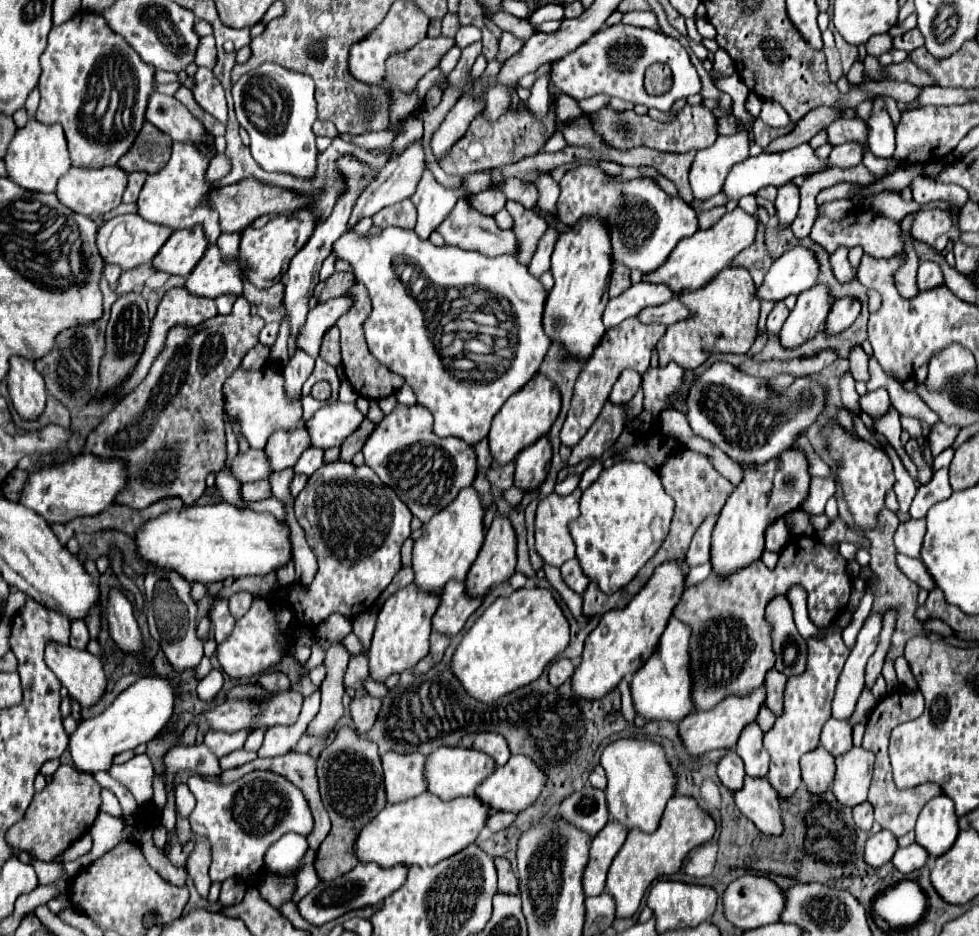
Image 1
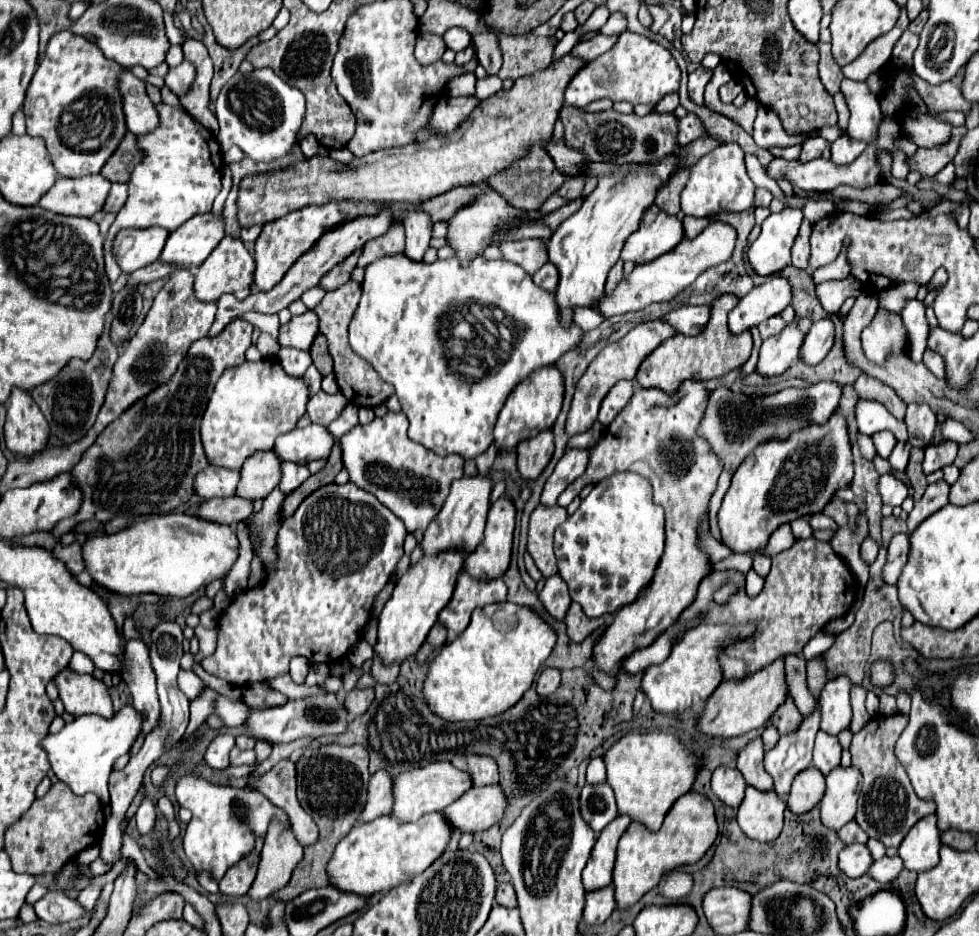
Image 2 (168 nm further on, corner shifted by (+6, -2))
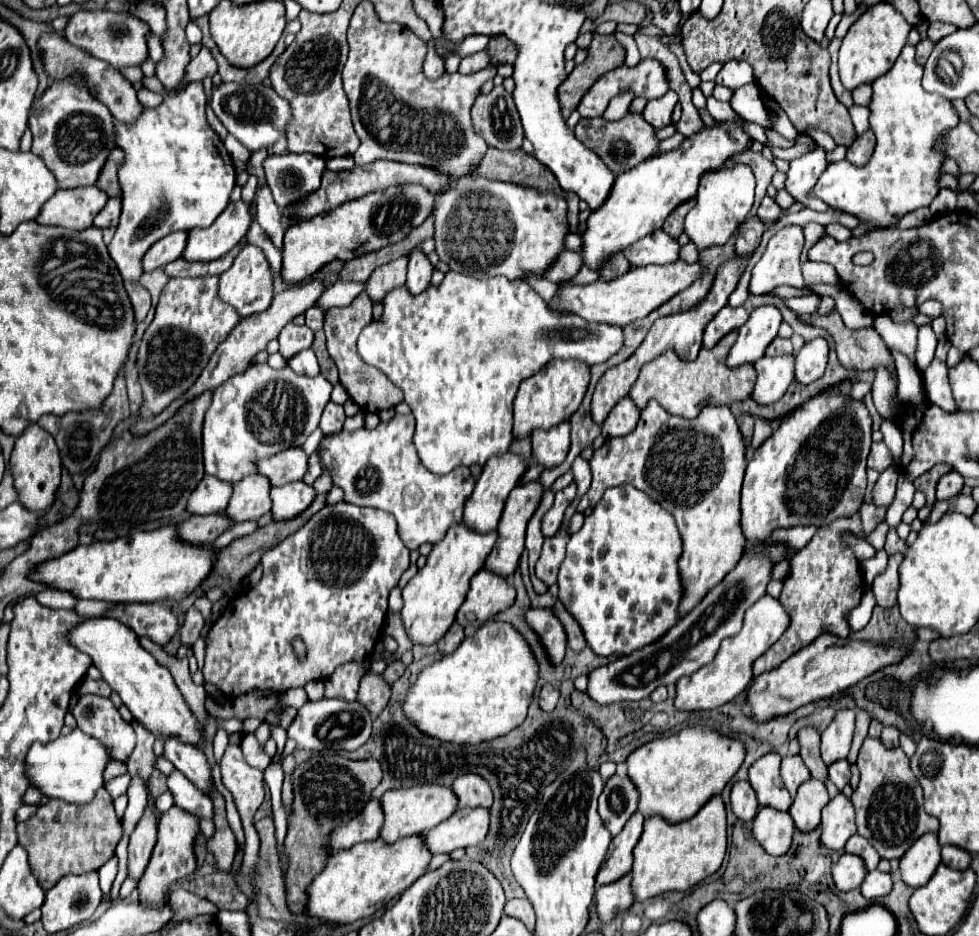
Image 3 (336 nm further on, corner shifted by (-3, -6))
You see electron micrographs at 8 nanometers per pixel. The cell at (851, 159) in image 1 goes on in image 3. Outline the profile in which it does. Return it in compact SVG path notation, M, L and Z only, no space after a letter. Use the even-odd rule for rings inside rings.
M867 130L865 134L857 136L853 146L847 150L847 160L855 166L865 166L871 158L873 150L875 150L875 134L871 130Z

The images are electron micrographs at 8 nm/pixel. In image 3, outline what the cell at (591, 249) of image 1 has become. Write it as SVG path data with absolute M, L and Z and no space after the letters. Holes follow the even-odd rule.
M715 122L713 126L703 128L697 134L685 138L679 148L665 154L655 154L639 166L619 174L609 198L587 220L587 230L583 234L585 264L593 270L599 270L599 266L609 256L651 234L655 228L661 228L665 218L679 204L695 198L699 178L705 172L723 168L729 158L749 148L751 136L743 130L743 126L739 126L737 122Z

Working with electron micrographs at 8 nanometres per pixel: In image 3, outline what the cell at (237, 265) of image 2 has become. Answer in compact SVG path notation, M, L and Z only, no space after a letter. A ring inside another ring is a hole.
M253 244L243 246L243 250L235 258L233 266L227 272L221 274L221 280L219 280L219 296L221 296L223 302L235 306L237 312L243 318L249 316L249 314L265 312L269 308L271 298L273 298L273 272L271 272L271 266L269 266L263 250L259 250Z

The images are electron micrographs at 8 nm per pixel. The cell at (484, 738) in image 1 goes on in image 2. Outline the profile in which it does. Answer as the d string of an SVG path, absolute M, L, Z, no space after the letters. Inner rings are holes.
M456 754L452 762L456 762L456 768L468 770L472 774L474 786L498 782L498 766L496 762L492 762L492 758L484 754Z

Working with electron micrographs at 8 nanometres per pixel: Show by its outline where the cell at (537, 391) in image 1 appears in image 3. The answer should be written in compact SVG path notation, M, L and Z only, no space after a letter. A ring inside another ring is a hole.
M551 360L543 370L523 380L513 406L513 416L515 416L513 436L523 438L531 434L535 428L547 430L557 426L563 420L569 420L573 412L579 408L587 392L589 380L591 380L589 366L581 360Z

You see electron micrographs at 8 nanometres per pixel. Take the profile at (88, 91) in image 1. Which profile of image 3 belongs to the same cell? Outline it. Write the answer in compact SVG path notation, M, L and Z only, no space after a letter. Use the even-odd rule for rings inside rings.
M77 76L71 78L71 82L53 82L45 94L33 102L29 114L29 130L33 134L31 152L49 166L57 186L63 190L95 184L109 152L115 148L111 112L79 84L81 80L77 80Z

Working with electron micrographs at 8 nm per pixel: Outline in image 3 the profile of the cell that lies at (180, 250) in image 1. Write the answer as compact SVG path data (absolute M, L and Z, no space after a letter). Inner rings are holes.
M243 200L231 202L209 228L189 230L183 258L189 262L209 262L225 256L245 238L251 222L251 204Z

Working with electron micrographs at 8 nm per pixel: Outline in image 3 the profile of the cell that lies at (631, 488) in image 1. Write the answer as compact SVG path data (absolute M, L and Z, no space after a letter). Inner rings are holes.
M623 484L617 488L609 488L601 502L593 508L593 512L585 518L583 528L571 536L569 544L567 544L567 558L563 560L561 568L559 568L559 600L563 602L563 606L569 610L569 614L573 614L573 618L579 622L583 634L585 634L585 642L587 646L593 650L593 654L597 656L611 656L611 654L619 654L619 656L629 656L633 650L641 650L643 646L653 644L657 638L663 638L663 634L667 634L679 620L679 600L683 596L683 582L681 582L681 572L679 572L679 558L681 558L681 536L675 524L675 518L665 512L657 502L653 502L645 492L635 490L631 484Z

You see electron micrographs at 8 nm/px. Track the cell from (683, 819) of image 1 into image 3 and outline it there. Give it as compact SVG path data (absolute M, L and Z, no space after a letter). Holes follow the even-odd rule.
M713 796L693 818L685 822L667 824L663 818L647 818L643 826L643 836L635 846L633 862L633 894L635 900L643 902L665 892L683 892L715 874L721 868L727 850L727 820L725 804L721 796Z

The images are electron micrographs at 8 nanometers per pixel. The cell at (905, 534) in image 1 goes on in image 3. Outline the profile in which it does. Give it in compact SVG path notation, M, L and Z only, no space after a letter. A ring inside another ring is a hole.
M893 554L889 556L889 564L885 568L885 572L881 572L875 580L873 580L873 594L875 600L881 608L891 608L897 602L897 586L899 586L899 578L897 578L897 570L899 564L903 560L903 554Z

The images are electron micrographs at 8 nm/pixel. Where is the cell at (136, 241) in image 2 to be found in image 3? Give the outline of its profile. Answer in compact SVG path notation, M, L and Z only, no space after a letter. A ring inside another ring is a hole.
M175 232L175 234L161 238L159 242L155 242L143 258L145 272L153 272L155 268L161 268L161 266L181 258L183 250L185 250L185 242L187 242L185 232Z

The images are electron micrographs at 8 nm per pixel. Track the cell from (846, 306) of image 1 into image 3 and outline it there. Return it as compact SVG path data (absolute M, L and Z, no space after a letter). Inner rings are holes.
M815 338L807 342L797 354L795 354L795 382L811 384L825 372L829 356L829 346L825 338Z

